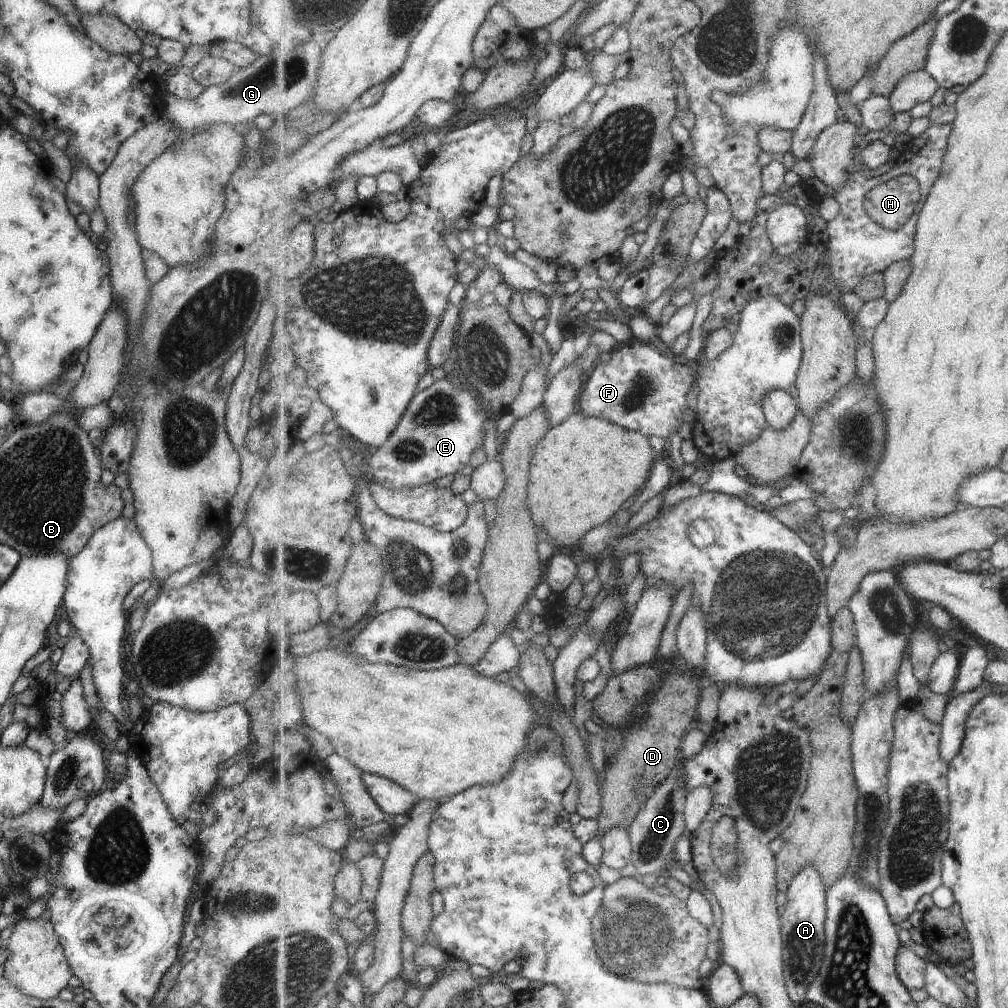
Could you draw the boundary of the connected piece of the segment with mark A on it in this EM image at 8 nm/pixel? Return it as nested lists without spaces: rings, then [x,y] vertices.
[[[815,867],[802,870],[786,892],[782,919],[783,958],[786,964],[787,990],[796,1004],[806,1000],[807,989],[818,976],[826,951],[827,891],[822,876]]]

